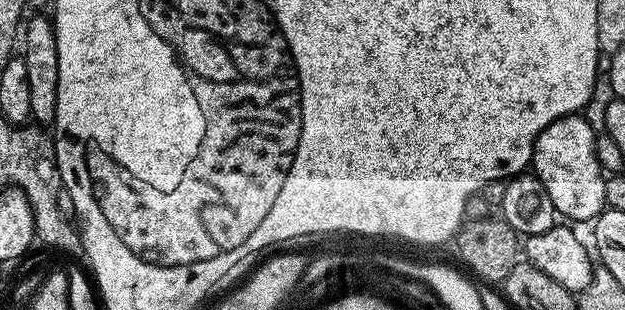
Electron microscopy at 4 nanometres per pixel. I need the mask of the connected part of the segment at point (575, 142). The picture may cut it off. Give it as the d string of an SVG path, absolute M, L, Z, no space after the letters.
M568 114L566 118L556 118L547 124L533 145L532 173L536 174L543 188L547 188L547 196L551 196L554 211L573 224L589 222L606 209L606 175L597 159L596 143L597 135L585 117Z

